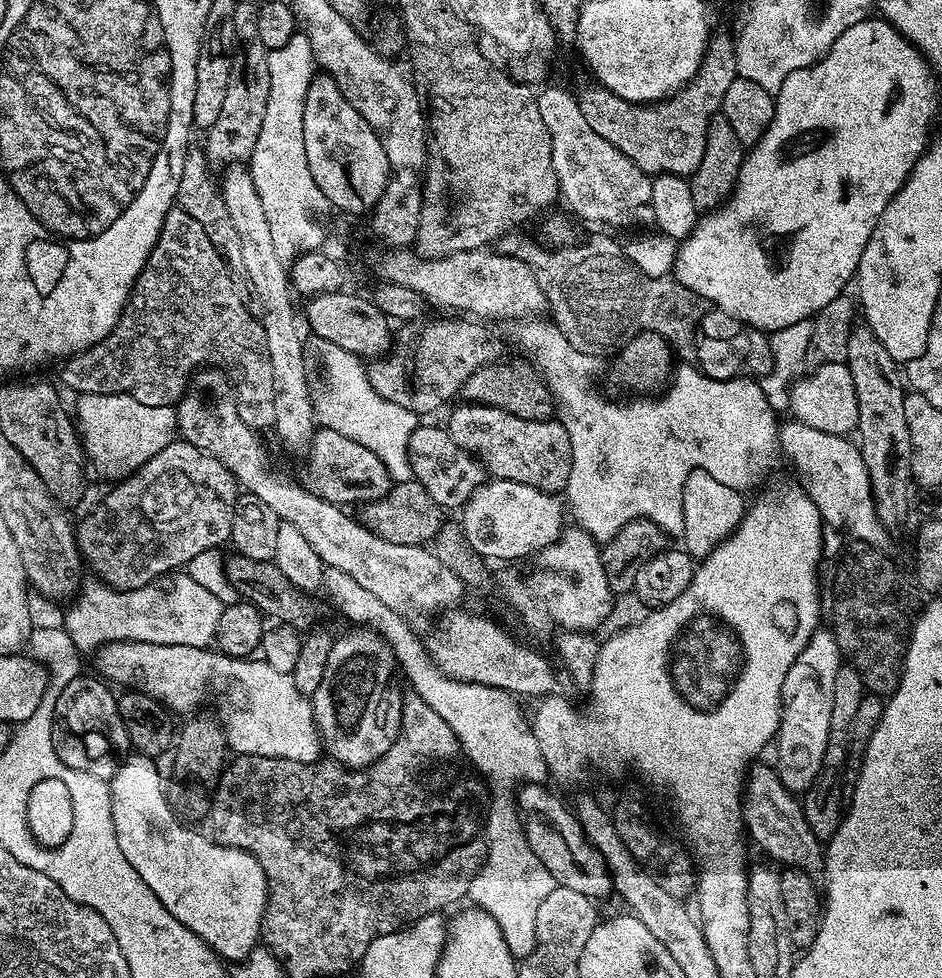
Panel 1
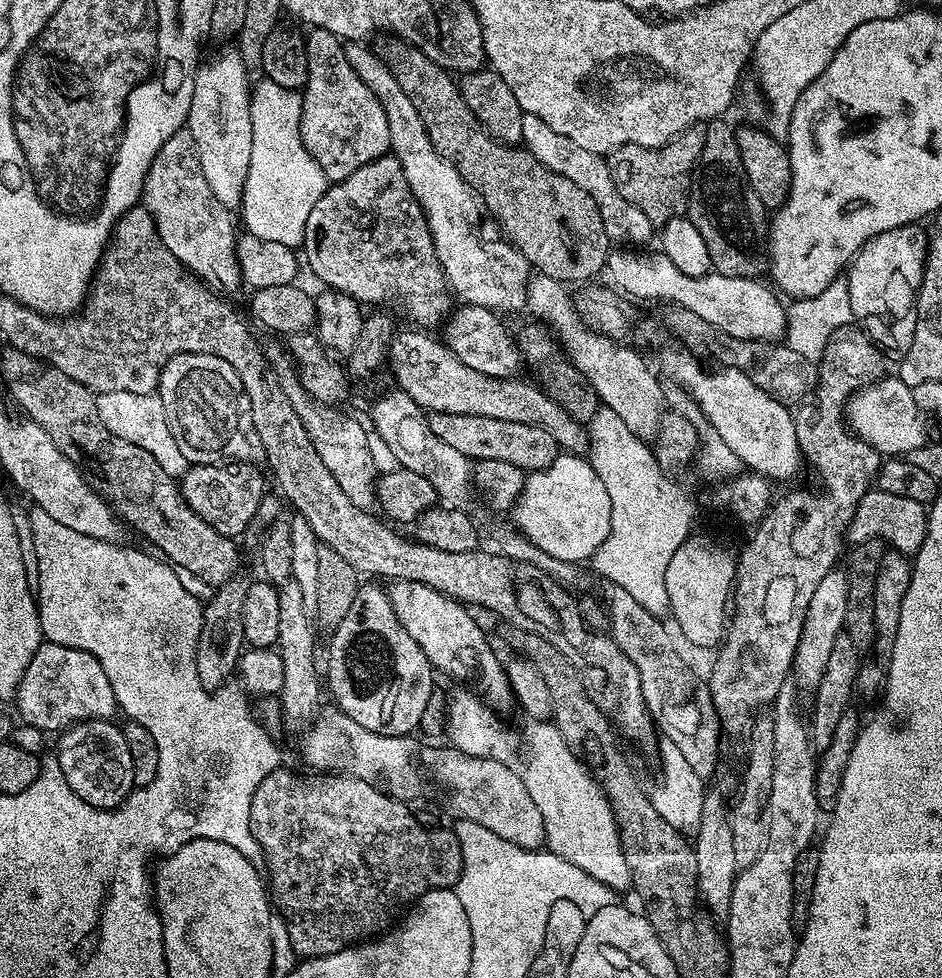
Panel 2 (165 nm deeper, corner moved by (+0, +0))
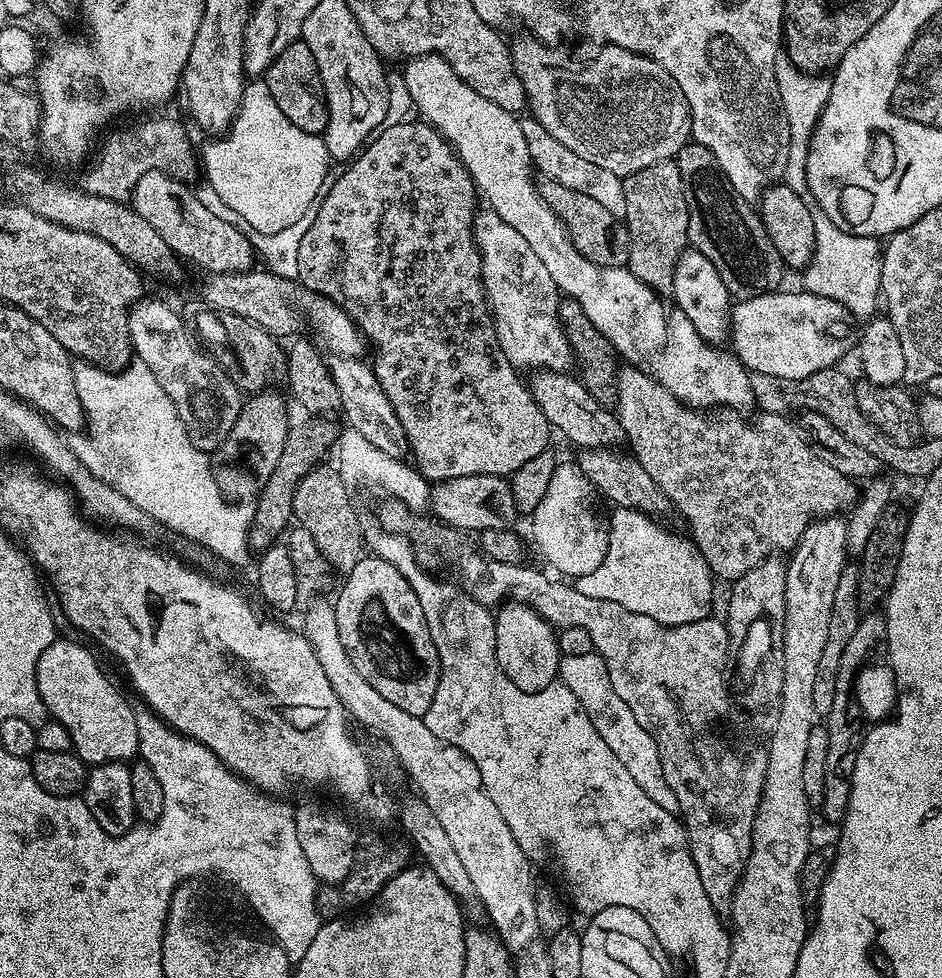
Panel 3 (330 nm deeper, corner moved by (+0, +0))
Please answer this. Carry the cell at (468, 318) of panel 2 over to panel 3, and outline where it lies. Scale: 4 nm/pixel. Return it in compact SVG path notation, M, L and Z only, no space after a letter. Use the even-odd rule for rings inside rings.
M543 370L537 371L533 376L536 377L530 380L530 387L534 402L538 402L549 425L555 431L557 428L570 443L577 444L577 449L615 449L625 443L626 437L620 425L620 417L613 409L598 406L598 402L590 398L590 390L586 390L586 386L579 379L568 372L545 372Z

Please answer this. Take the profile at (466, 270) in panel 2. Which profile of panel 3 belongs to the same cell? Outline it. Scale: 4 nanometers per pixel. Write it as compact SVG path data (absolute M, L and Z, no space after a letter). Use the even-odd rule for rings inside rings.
M480 210L473 215L472 237L480 251L480 281L484 283L484 298L492 314L500 349L508 361L517 370L532 368L545 372L568 372L573 367L574 357L558 318L562 296L538 254L534 254L526 238L522 238L514 226L502 222L502 218L490 210Z

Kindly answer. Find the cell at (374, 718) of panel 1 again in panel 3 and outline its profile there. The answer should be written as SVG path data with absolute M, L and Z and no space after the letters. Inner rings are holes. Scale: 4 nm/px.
M361 555L357 565L343 577L340 593L334 596L338 634L358 674L382 698L410 714L424 716L430 702L434 702L434 690L438 690L440 681L438 646L430 638L422 602L418 602L418 594L414 594L402 570L383 555L375 555Z

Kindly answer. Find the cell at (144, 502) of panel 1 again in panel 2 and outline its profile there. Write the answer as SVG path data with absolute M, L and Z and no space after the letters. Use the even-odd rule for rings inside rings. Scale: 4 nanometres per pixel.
M236 462L228 466L232 468L224 467L223 463L191 465L179 481L180 492L190 510L210 522L210 526L214 526L218 534L240 538L244 531L247 533L251 529L254 514L266 494L265 473L255 464Z

